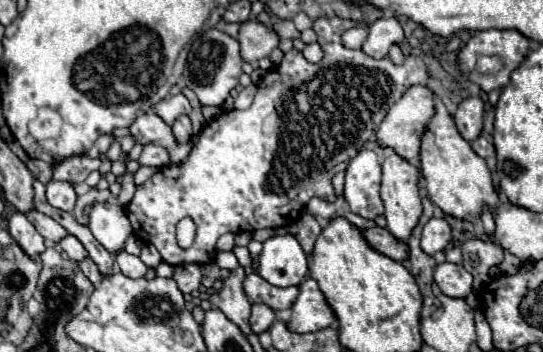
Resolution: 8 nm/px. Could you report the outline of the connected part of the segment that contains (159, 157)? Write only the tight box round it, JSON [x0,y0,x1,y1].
[139,146,171,168]

